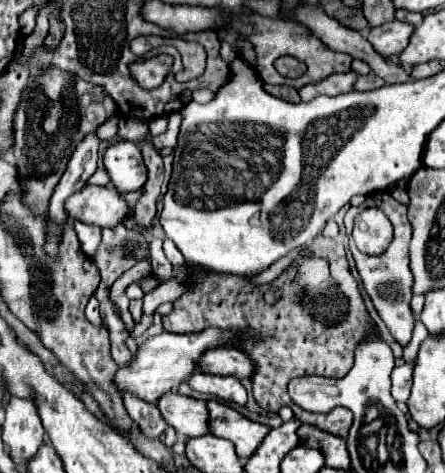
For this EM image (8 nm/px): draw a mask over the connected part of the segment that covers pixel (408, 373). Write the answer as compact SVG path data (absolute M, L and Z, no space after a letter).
M416 359L410 363L404 363L392 371L392 395L398 403L404 403L410 397L414 365L416 365Z

